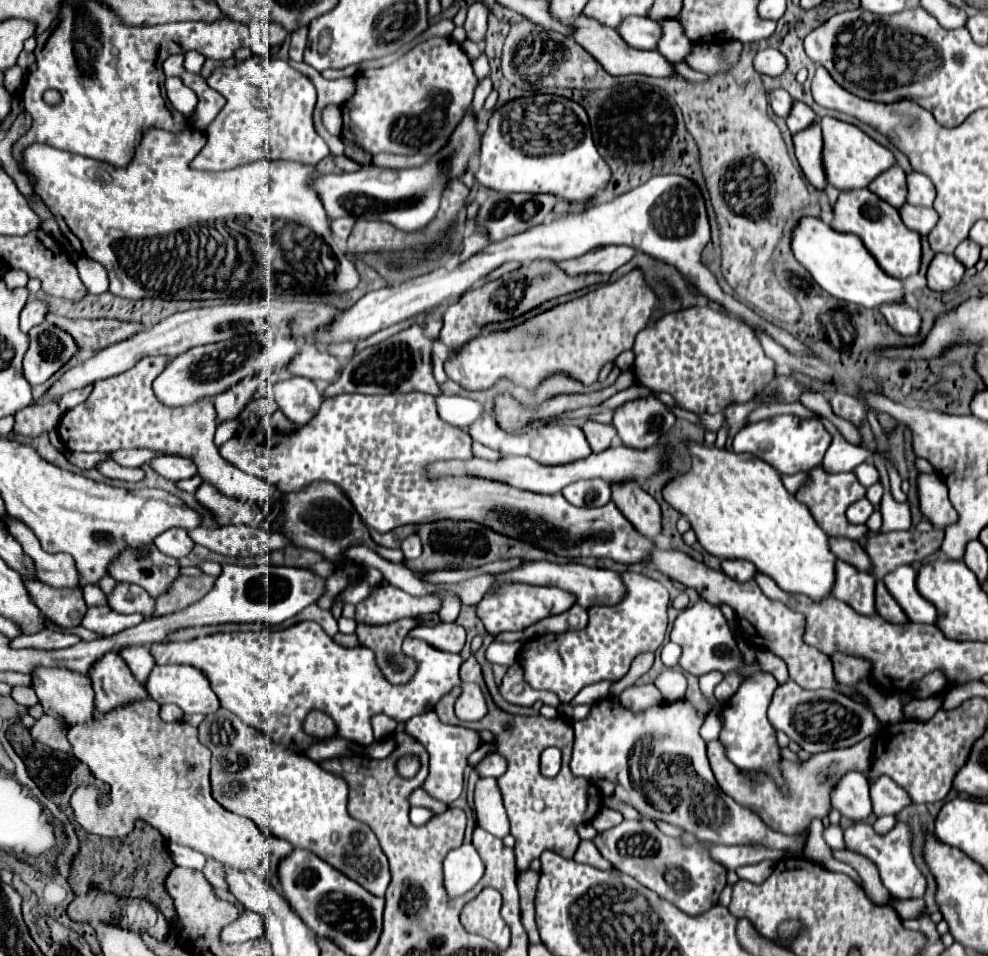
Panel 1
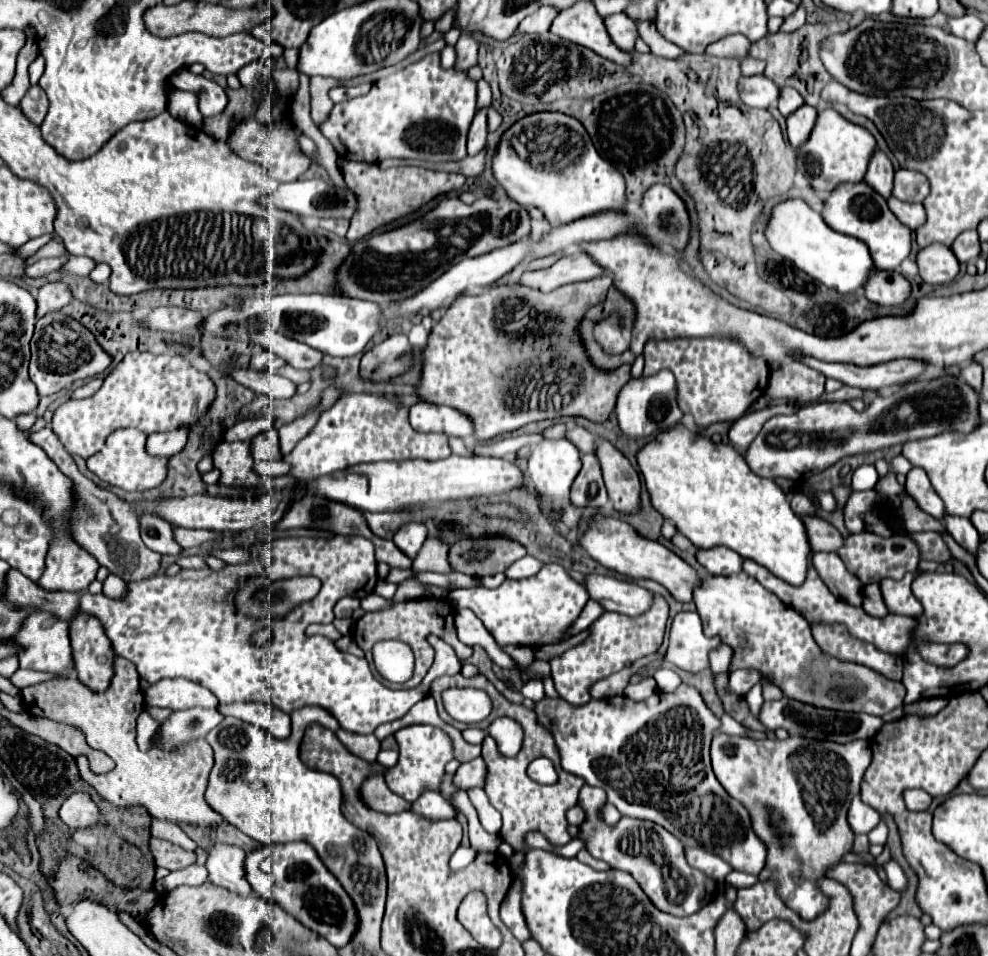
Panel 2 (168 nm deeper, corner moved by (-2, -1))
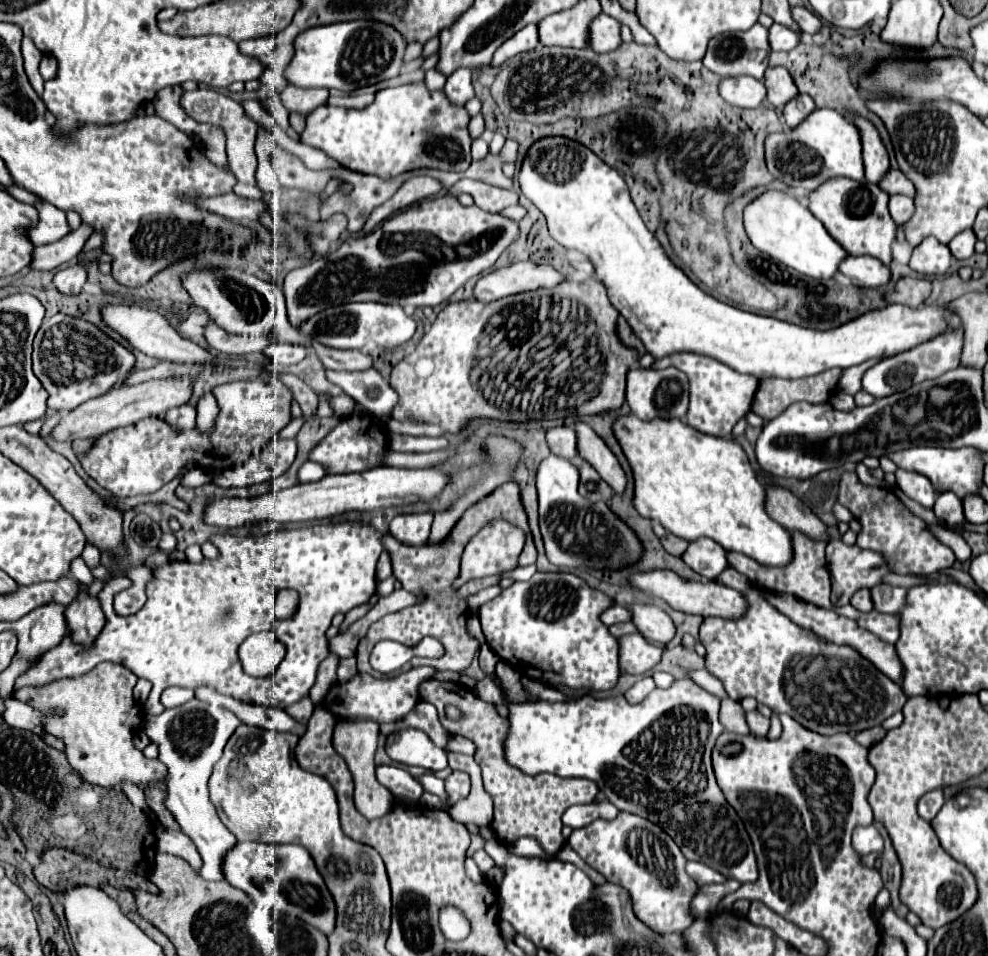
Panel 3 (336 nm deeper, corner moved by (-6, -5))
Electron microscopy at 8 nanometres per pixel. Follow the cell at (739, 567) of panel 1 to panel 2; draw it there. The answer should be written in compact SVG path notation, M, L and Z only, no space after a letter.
M713 547L713 549L699 549L697 561L713 575L731 575L741 573L743 559L735 551L729 551L725 547Z

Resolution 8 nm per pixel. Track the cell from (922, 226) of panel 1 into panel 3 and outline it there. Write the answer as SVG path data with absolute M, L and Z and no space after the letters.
M907 195L889 197L889 213L899 227L903 227L909 221L909 217L913 215L913 209L915 209L915 205L913 205L911 197L907 197Z

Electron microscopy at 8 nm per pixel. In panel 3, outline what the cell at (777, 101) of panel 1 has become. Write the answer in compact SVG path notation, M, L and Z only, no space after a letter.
M729 77L721 81L719 95L735 107L759 107L767 101L767 89L753 77Z

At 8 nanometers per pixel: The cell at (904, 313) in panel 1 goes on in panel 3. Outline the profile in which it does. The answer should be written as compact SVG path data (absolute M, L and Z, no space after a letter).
M849 255L841 261L839 273L857 287L879 287L889 281L889 269L873 257Z

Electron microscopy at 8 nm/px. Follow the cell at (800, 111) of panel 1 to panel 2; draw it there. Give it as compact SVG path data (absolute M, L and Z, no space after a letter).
M783 87L781 89L781 99L779 99L779 111L783 117L789 117L791 111L797 111L797 107L805 105L803 97L793 89L793 87Z

